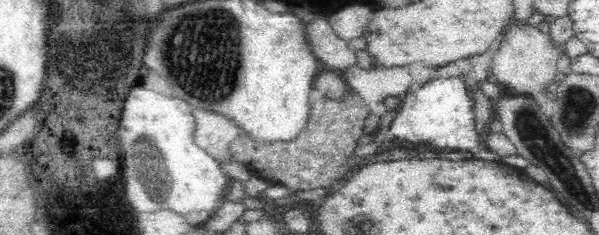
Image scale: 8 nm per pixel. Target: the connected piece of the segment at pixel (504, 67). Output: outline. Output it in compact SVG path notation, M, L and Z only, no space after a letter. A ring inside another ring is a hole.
M509 16L504 26L503 39L490 62L490 79L509 92L537 95L543 86L555 82L557 60L561 53L551 43L549 34L543 33L537 26L533 27L527 19L519 21Z

